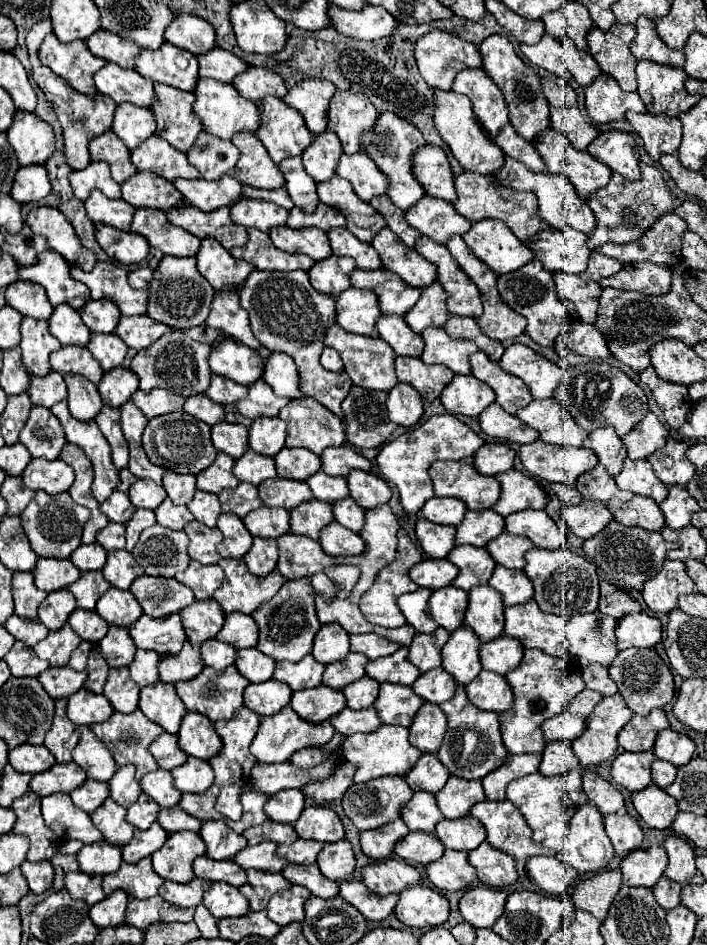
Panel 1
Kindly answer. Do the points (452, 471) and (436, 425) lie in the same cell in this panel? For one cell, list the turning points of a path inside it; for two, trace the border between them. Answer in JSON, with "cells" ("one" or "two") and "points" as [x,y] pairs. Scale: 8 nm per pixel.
{"cells":"two","points":[[434,495],[431,477],[429,476],[430,465],[433,464],[433,462],[436,462],[437,460],[459,461],[463,459]]}

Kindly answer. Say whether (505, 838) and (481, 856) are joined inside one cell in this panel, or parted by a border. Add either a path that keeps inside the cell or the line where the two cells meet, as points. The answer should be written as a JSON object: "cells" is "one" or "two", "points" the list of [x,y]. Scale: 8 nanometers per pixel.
{"cells":"two","points":[[486,839],[493,848],[507,852],[507,854],[510,854],[515,859],[516,869],[520,877]]}

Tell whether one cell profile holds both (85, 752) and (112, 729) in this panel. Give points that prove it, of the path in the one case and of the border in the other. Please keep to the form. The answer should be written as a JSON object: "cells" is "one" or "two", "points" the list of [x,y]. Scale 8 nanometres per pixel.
{"cells":"two","points":[[89,727],[91,732],[95,734],[96,739],[99,739],[100,743],[103,743],[104,747],[108,748],[108,751],[111,752],[118,765]]}

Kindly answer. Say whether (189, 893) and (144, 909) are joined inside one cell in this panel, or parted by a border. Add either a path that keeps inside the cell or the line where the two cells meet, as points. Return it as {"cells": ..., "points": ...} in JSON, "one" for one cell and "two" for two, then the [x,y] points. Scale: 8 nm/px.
{"cells":"two","points":[[158,895],[161,895],[165,900],[167,900],[169,904],[173,904],[173,906],[176,907],[196,907]]}

